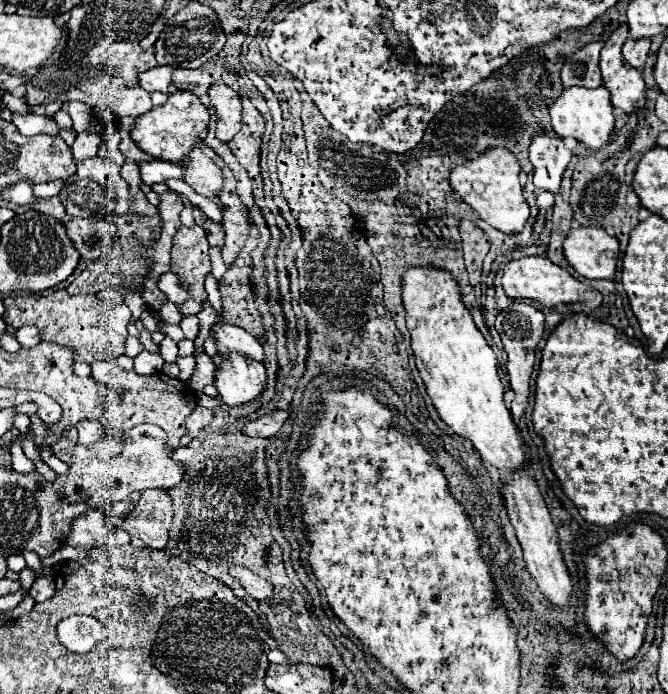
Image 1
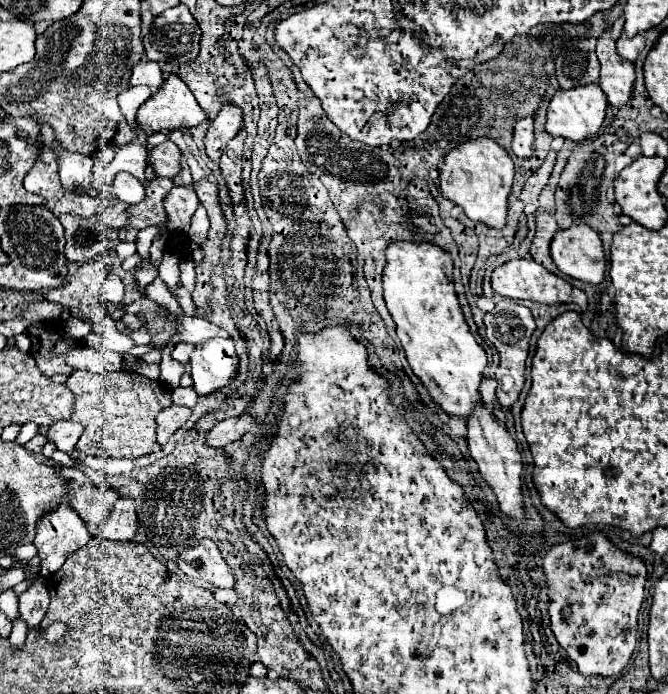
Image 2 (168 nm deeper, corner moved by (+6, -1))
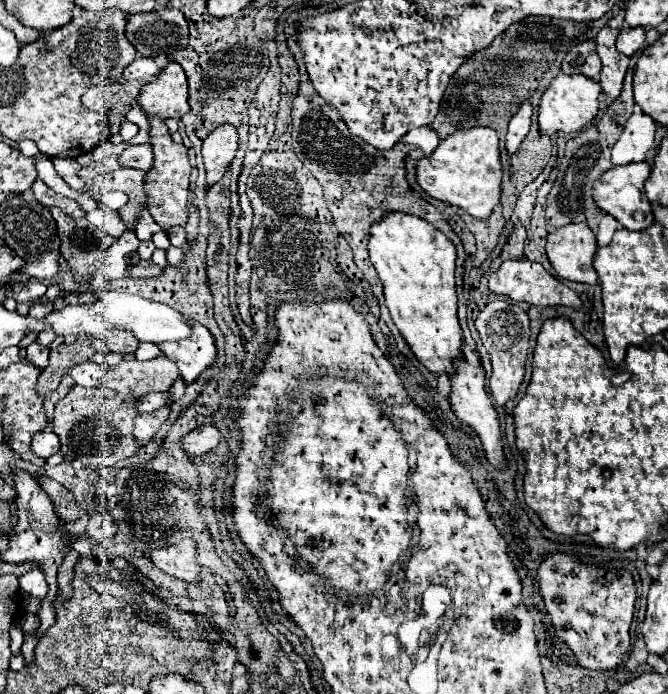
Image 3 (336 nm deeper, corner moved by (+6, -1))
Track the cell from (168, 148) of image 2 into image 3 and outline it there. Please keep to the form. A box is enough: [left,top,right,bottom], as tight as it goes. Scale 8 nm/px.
[119,143,153,171]

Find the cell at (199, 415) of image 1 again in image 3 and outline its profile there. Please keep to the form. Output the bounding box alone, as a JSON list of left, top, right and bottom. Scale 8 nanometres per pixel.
[133,407,171,443]

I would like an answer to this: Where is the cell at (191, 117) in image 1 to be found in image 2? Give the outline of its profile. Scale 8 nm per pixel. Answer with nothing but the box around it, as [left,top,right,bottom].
[137,75,205,135]

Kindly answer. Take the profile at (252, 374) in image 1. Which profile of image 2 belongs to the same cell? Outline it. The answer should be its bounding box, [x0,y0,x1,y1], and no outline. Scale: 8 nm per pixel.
[187,337,239,395]

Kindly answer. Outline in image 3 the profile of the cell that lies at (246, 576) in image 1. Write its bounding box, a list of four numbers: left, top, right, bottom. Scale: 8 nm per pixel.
[149,539,201,583]

